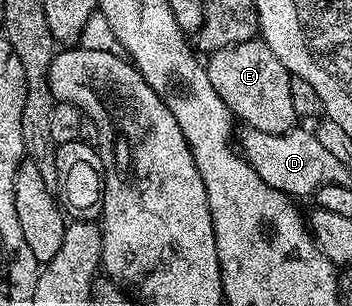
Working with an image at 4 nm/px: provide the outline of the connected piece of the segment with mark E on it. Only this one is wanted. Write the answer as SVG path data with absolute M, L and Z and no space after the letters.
M255 39L248 43L240 43L236 47L224 47L209 54L205 62L206 74L212 87L216 89L216 95L230 108L243 126L255 129L261 133L289 133L295 128L299 120L296 111L292 107L292 87L290 86L291 73L286 70L284 63L272 55L272 51L266 46L266 42Z

